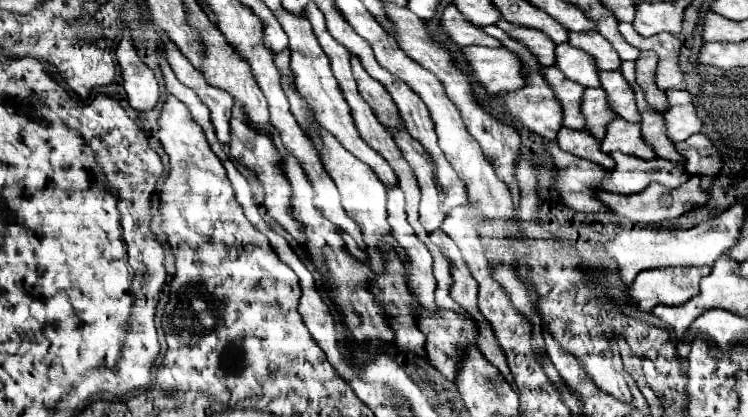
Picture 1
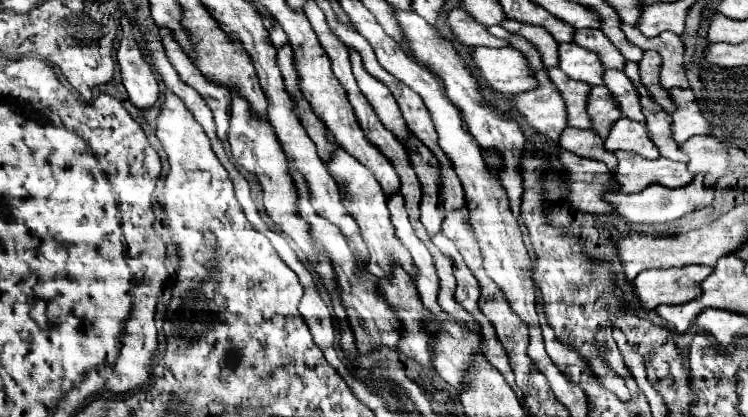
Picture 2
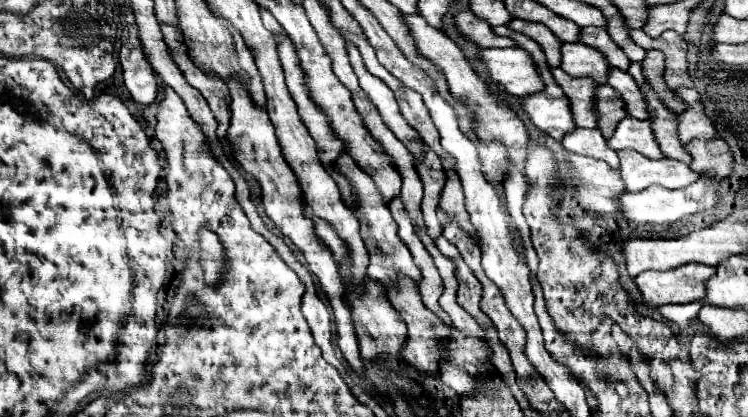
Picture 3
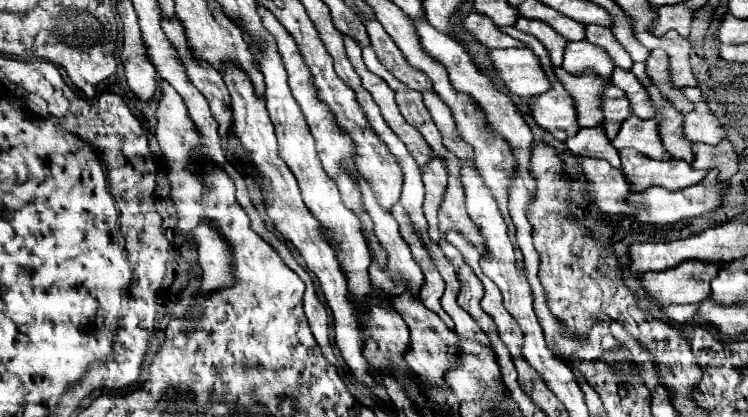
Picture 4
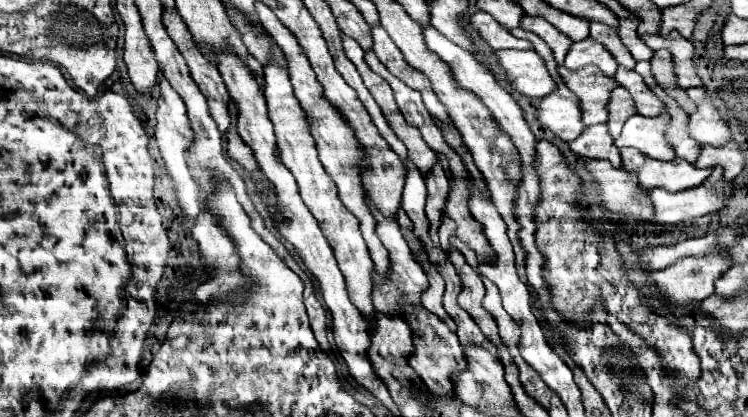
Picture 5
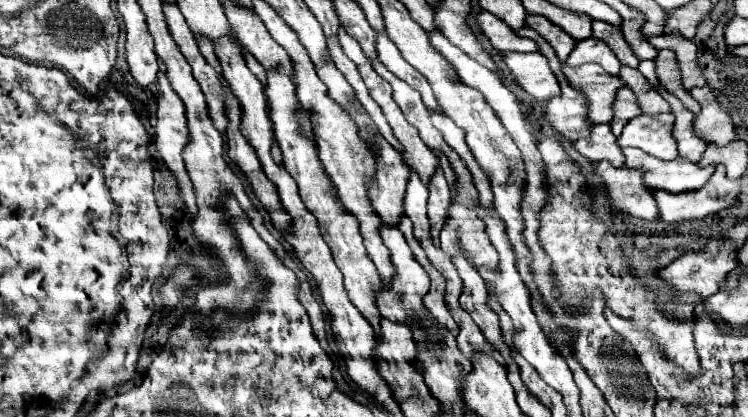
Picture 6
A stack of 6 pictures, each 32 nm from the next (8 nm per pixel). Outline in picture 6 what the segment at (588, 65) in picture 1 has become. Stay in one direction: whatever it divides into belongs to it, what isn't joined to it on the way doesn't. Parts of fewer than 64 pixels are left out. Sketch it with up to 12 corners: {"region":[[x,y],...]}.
{"region":[[596,38],[580,40],[568,66],[596,62],[614,76],[622,66],[616,54]]}

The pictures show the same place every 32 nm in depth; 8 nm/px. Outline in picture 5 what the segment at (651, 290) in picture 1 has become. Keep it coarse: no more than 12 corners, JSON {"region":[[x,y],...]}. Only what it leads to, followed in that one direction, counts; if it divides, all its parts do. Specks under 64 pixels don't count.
{"region":[[686,256],[650,278],[672,304],[714,294],[724,256]]}

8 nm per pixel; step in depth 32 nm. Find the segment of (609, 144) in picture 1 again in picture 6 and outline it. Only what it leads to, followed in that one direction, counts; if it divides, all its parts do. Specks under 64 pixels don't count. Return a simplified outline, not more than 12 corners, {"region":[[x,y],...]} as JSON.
{"region":[[642,114],[624,126],[618,144],[650,156],[678,156],[674,114]]}

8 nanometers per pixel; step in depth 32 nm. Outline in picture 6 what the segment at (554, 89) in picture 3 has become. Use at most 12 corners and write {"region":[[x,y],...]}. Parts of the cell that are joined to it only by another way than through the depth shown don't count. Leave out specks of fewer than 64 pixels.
{"region":[[558,56],[550,62],[562,94],[546,102],[546,120],[568,140],[588,136],[588,100],[572,88]]}

